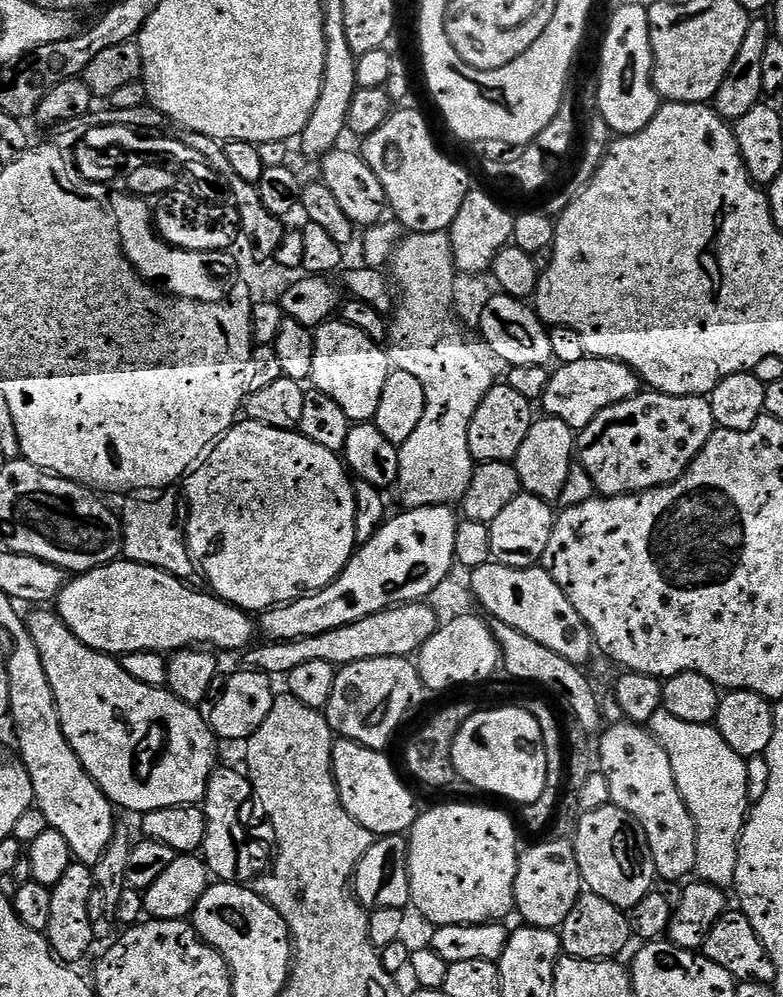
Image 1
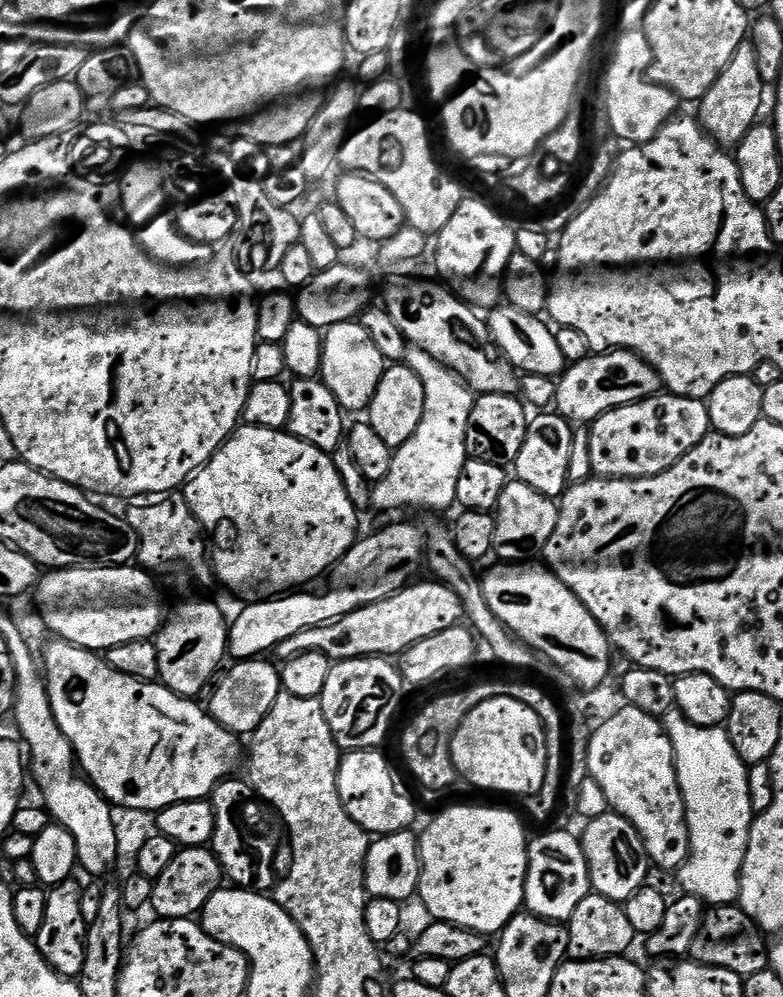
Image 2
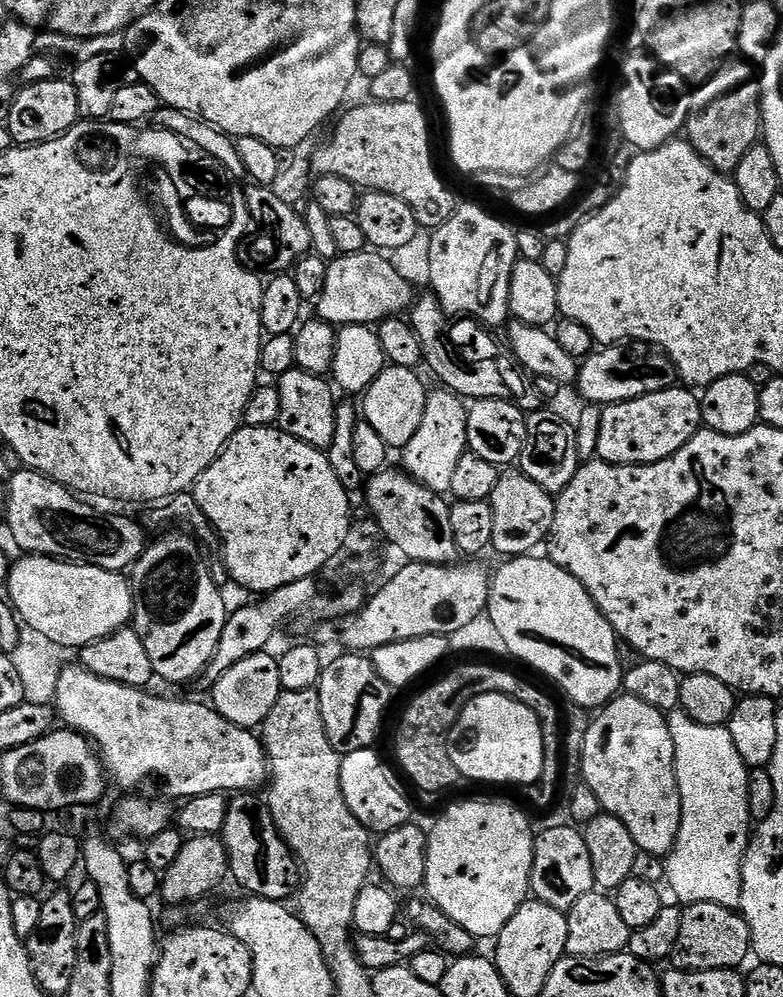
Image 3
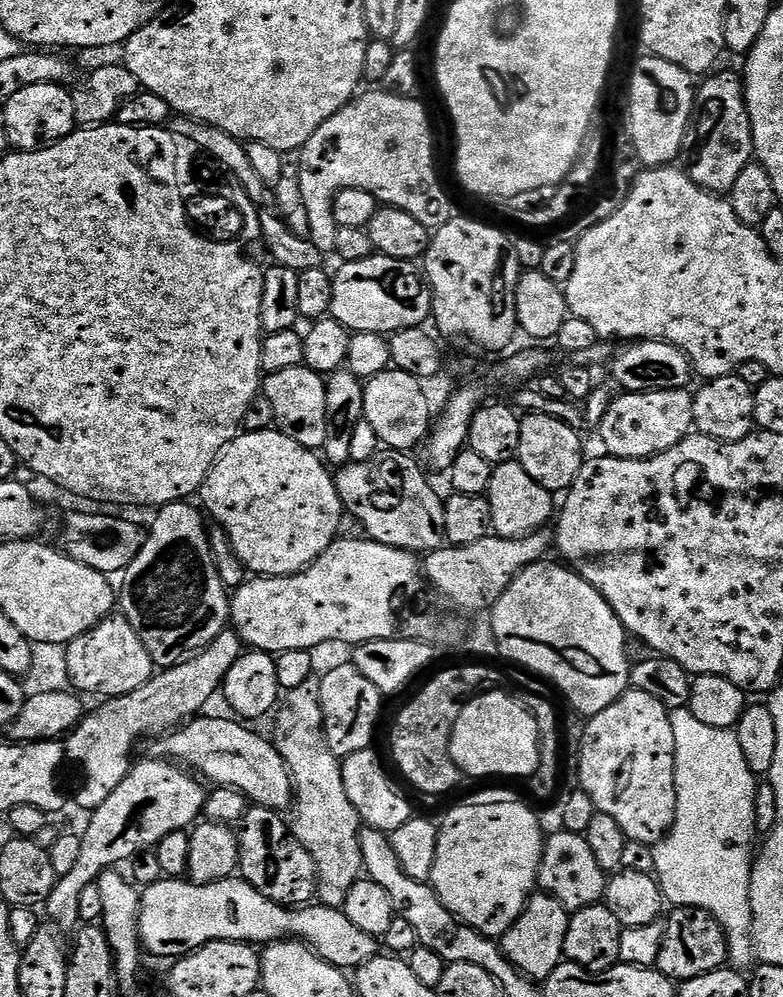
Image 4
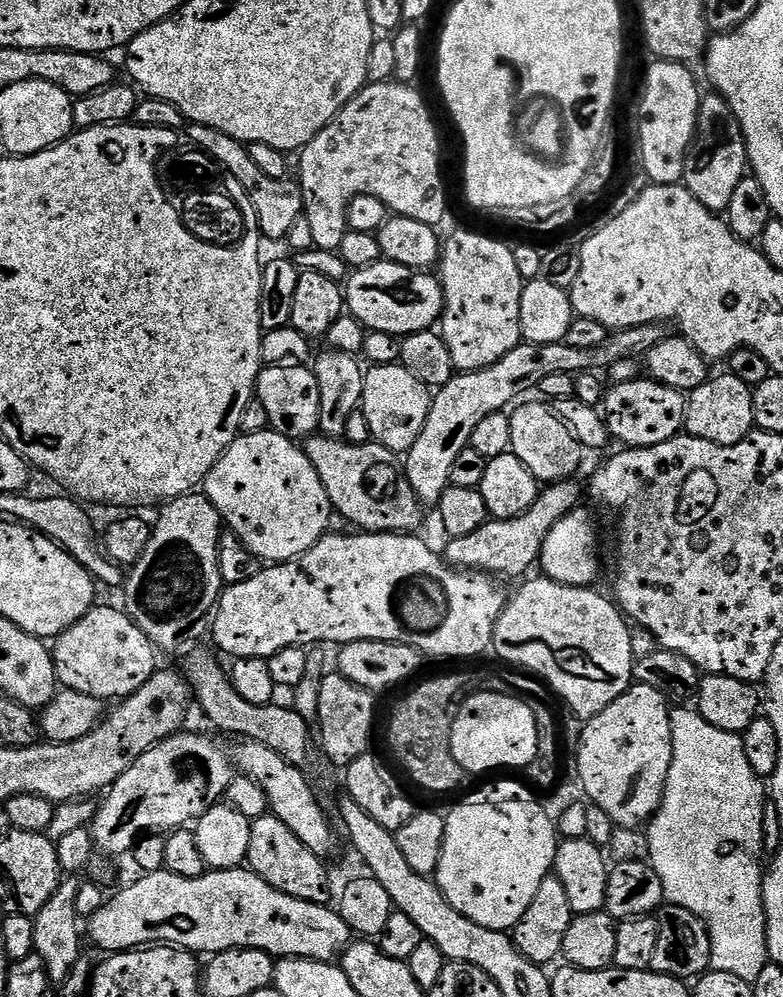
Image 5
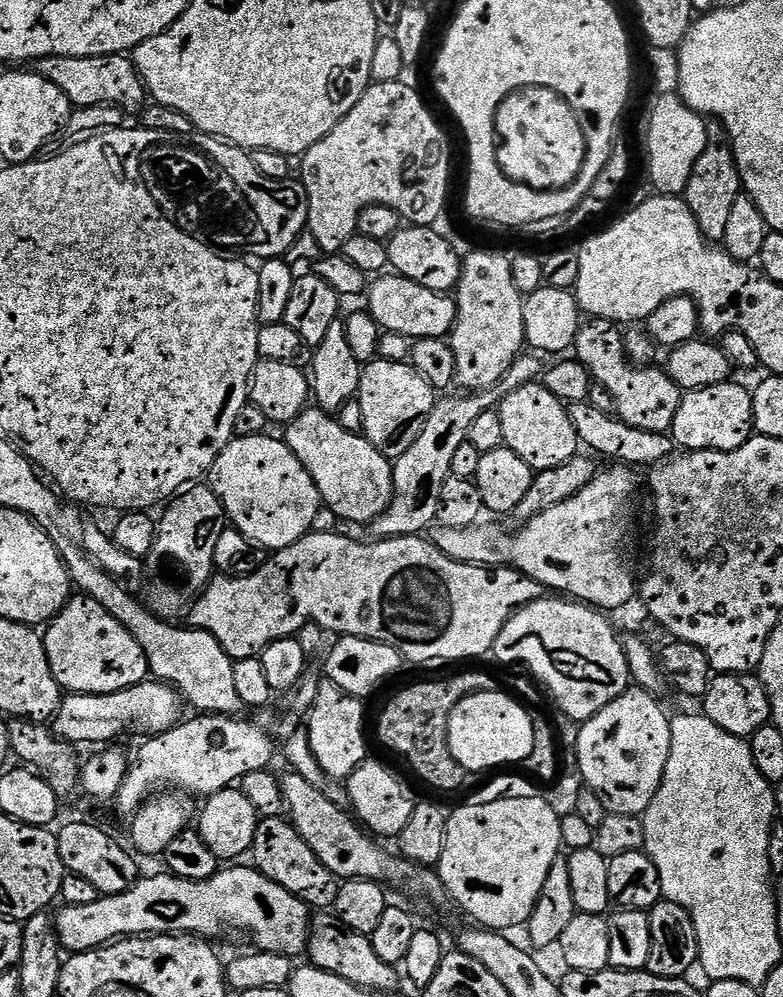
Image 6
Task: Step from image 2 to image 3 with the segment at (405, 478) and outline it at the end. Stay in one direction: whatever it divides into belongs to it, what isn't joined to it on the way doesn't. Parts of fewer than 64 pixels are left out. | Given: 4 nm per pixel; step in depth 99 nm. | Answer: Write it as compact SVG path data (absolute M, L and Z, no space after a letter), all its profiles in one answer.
M449 390L429 391L426 402L426 414L422 414L422 426L418 434L402 450L404 456L403 471L413 480L429 488L431 492L450 493L450 481L454 479L454 470L458 467L458 458L468 451L466 438L466 418L468 408L465 401Z

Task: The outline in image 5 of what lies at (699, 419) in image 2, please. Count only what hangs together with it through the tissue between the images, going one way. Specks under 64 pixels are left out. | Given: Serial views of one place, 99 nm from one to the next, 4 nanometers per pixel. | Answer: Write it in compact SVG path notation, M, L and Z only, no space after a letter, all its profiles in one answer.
M651 378L611 385L604 393L602 419L609 437L624 448L649 448L681 435L688 409L685 393Z

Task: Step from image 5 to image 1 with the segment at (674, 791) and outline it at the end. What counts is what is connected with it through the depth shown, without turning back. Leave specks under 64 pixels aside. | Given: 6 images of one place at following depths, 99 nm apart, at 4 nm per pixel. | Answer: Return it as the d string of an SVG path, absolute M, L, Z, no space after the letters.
M663 710L654 714L650 731L666 750L678 790L694 818L698 834L695 875L716 888L735 885L740 835L750 811L745 757L730 750L712 724L682 722L682 718L674 718L674 714Z

